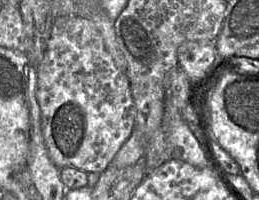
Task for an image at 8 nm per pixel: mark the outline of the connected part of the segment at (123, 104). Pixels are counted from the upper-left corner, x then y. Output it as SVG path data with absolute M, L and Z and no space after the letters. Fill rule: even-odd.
M59 16L54 19L51 35L47 44L46 52L43 60L36 67L37 73L37 88L36 98L41 111L41 124L44 143L51 161L62 169L65 167L73 167L81 169L87 173L104 172L110 165L120 150L122 145L131 136L135 128L135 106L131 93L130 82L127 74L120 70L115 64L111 54L108 52L103 37L96 25L88 19L80 16Z

